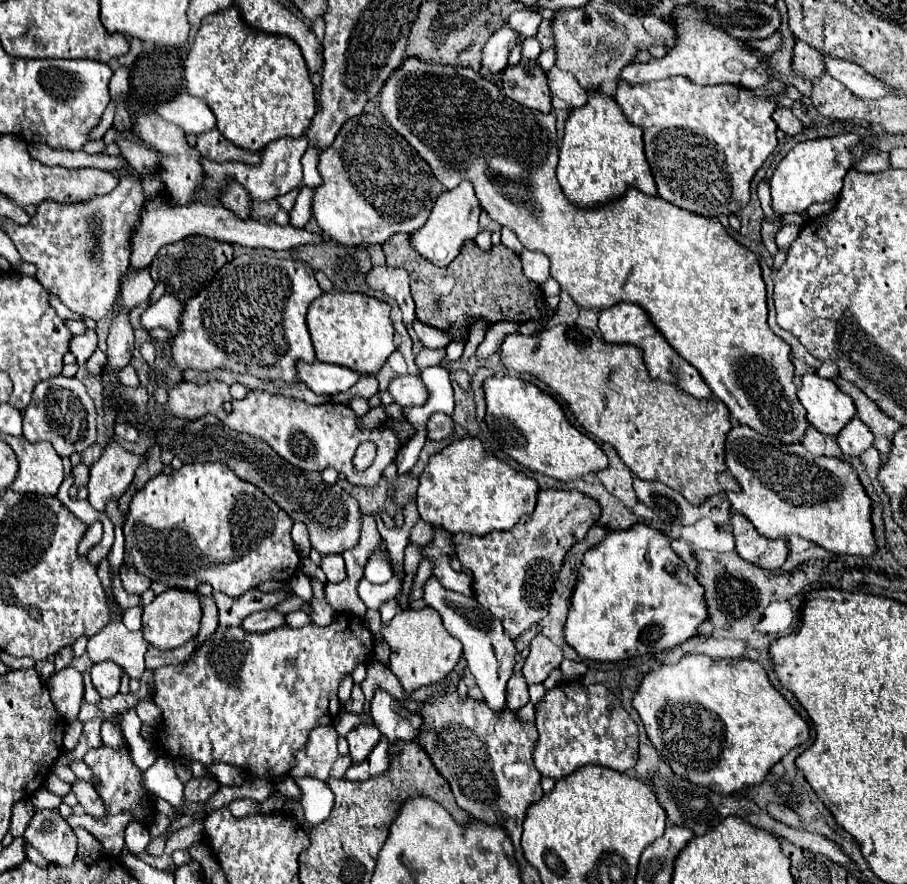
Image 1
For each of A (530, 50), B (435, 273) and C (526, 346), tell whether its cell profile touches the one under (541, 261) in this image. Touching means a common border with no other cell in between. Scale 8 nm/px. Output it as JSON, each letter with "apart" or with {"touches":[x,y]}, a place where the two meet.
{"A":"apart","B":{"touches":[524,273]},"C":"apart"}

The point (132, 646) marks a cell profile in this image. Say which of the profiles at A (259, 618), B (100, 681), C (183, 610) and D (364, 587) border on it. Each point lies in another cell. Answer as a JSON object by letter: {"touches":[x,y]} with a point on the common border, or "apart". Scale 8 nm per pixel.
{"A":"apart","B":{"touches":[112,661]},"C":{"touches":[144,638]},"D":"apart"}

